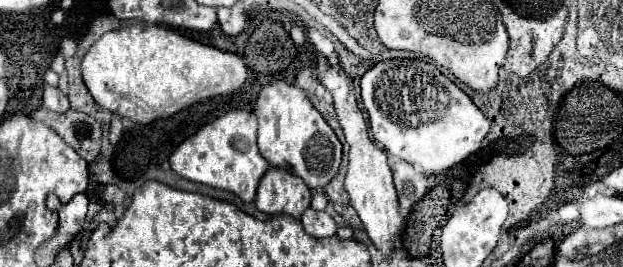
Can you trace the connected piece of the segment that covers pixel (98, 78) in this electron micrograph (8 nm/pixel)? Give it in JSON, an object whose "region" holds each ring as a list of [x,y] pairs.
{"region":[[[143,22],[105,33],[85,55],[81,73],[97,105],[139,125],[171,117],[193,103],[233,93],[247,79],[247,67],[239,55],[191,41],[169,27]]]}

